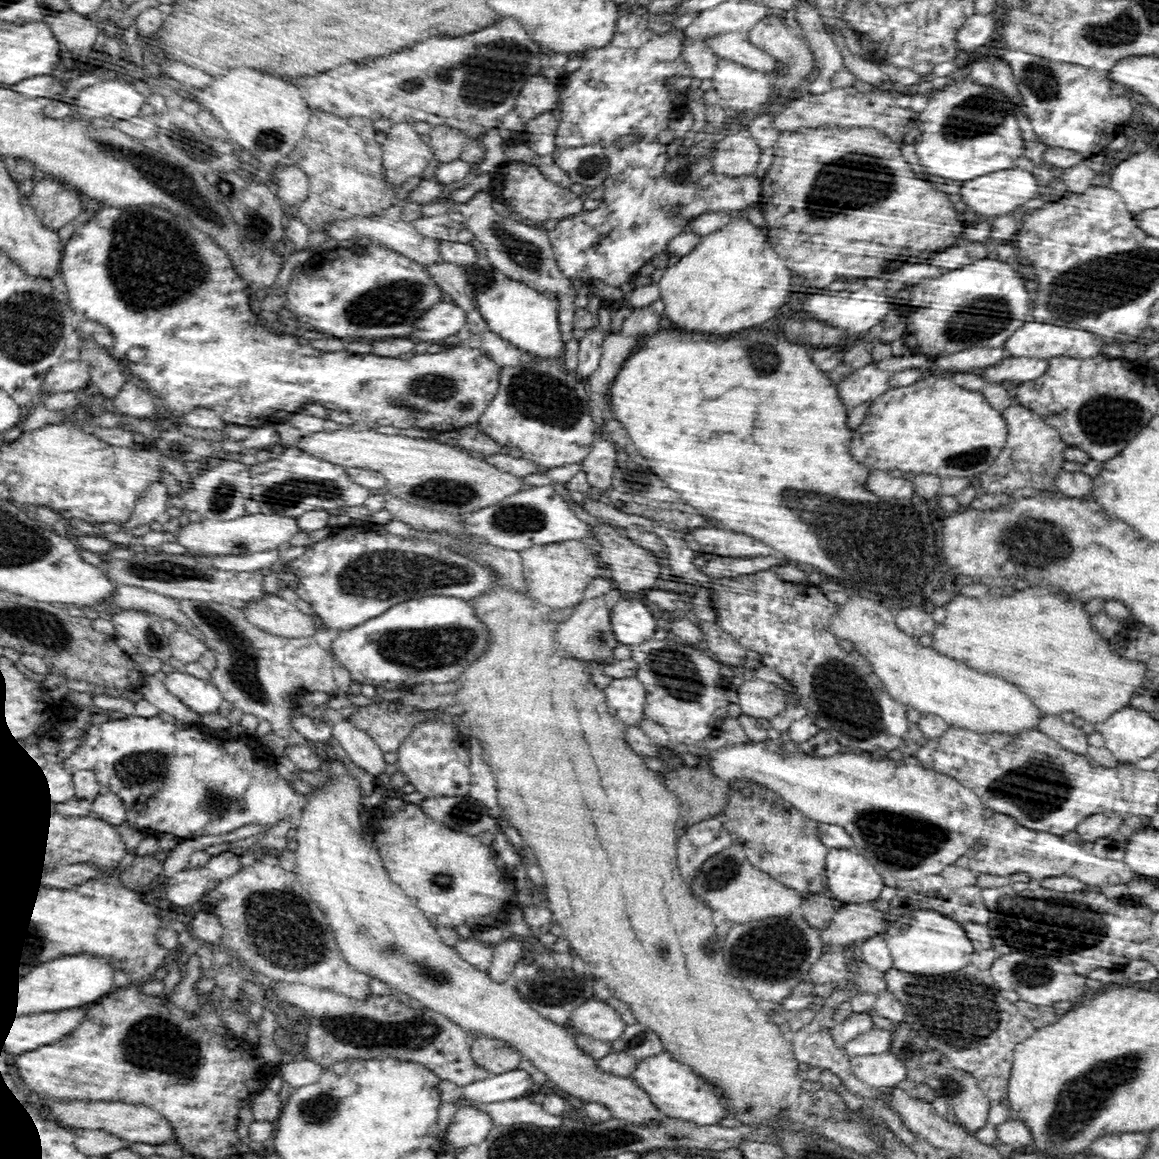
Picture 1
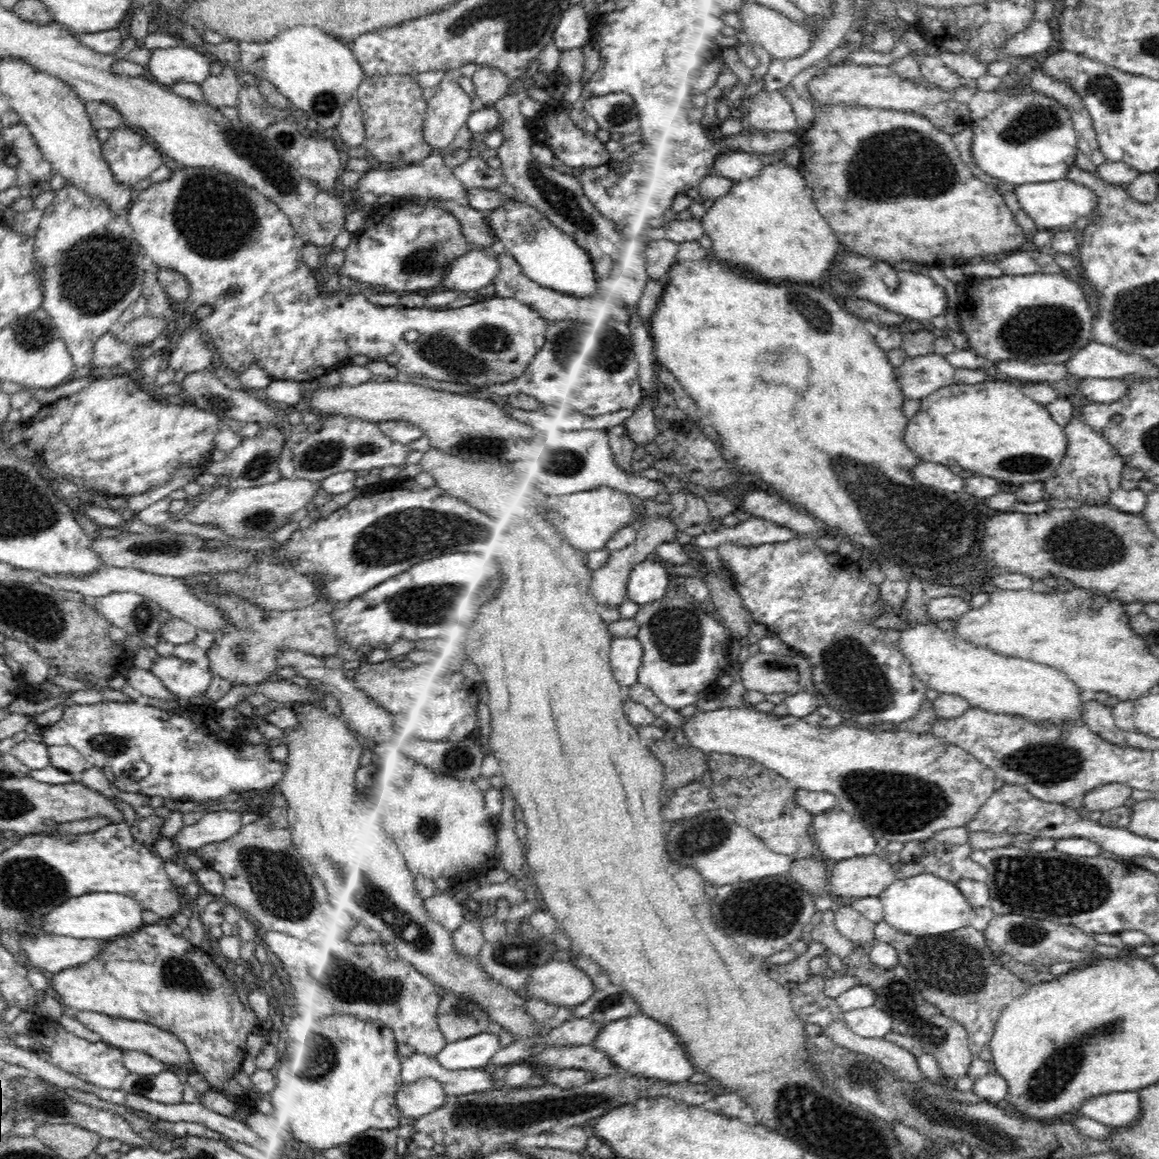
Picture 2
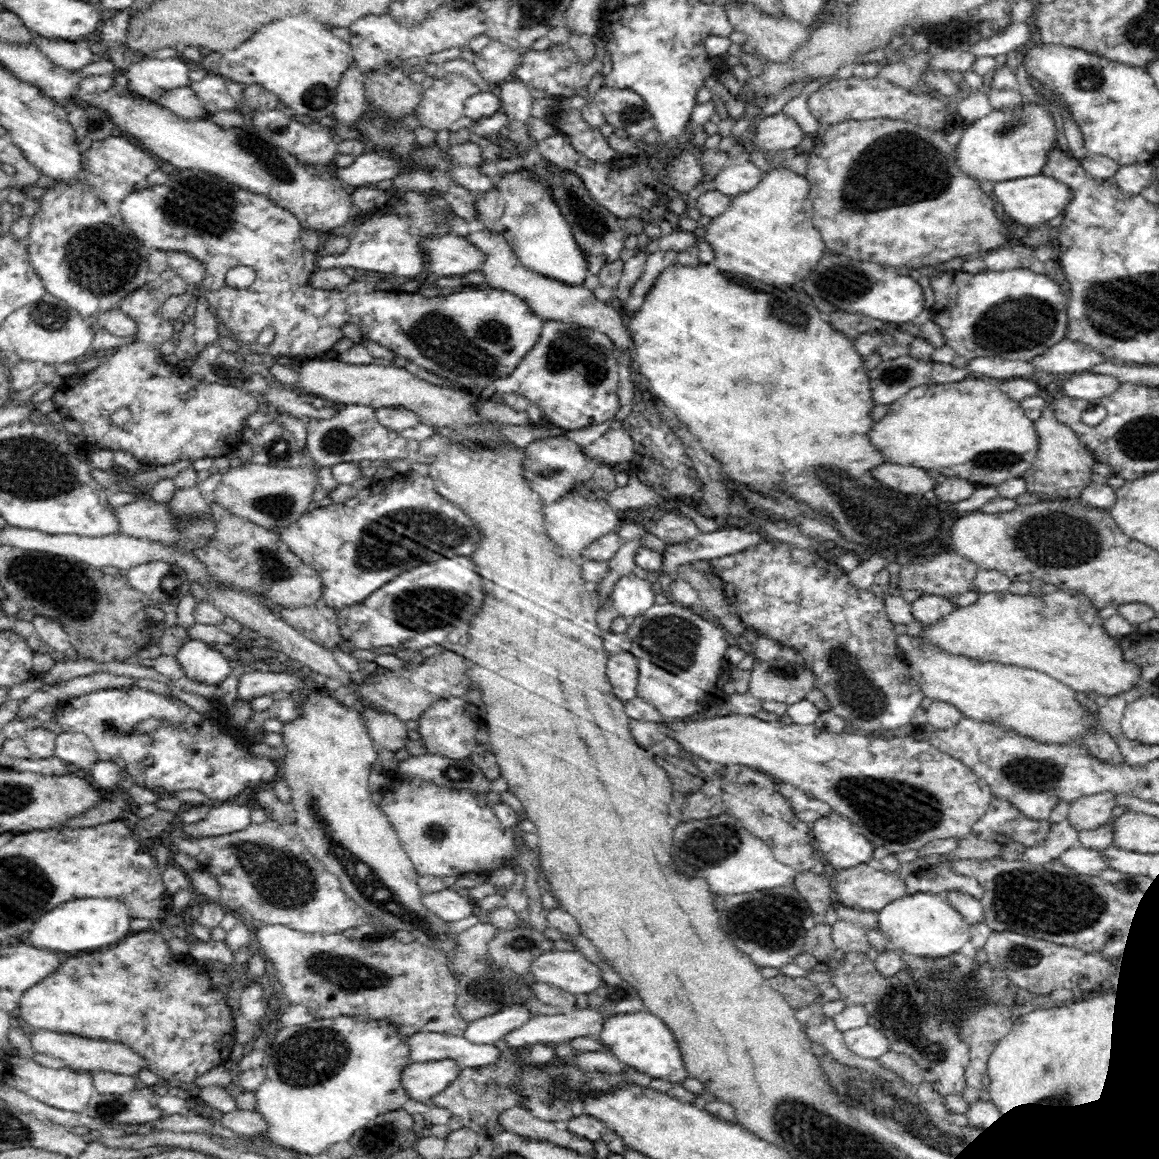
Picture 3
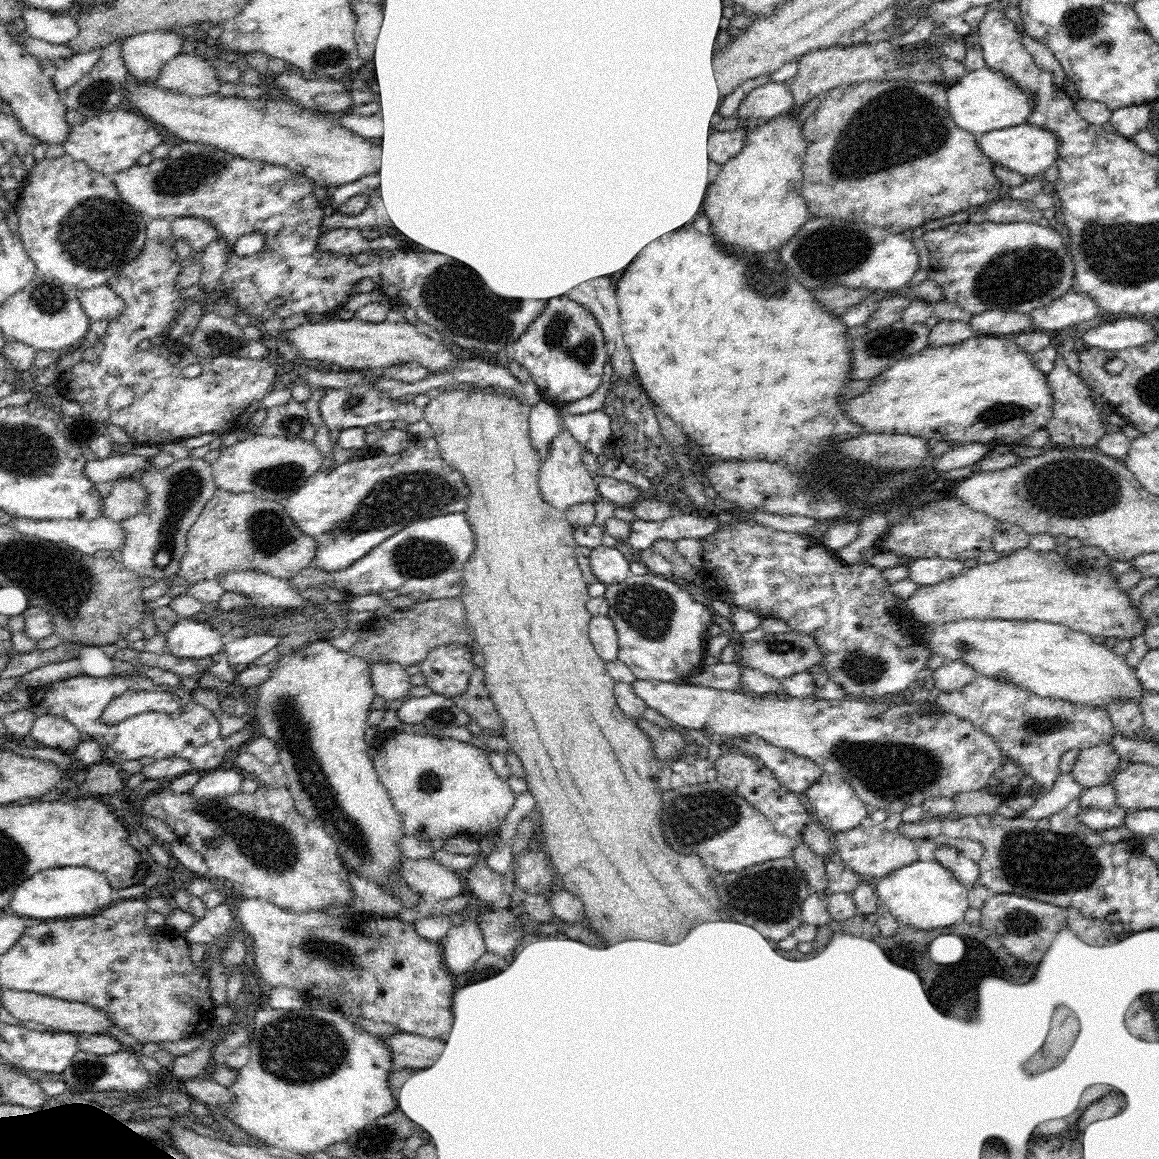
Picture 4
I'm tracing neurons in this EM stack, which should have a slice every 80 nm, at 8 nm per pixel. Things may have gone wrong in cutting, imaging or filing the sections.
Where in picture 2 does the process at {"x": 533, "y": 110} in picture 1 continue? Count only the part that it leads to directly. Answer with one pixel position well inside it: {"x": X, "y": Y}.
{"x": 574, "y": 31}

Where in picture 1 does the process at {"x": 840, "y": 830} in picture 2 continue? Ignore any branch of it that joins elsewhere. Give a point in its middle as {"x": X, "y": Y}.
{"x": 851, "y": 879}

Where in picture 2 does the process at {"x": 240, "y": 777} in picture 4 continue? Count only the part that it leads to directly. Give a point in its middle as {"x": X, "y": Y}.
{"x": 218, "y": 826}

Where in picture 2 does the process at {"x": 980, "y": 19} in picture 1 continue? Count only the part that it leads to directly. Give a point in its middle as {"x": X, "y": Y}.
{"x": 1038, "y": 36}

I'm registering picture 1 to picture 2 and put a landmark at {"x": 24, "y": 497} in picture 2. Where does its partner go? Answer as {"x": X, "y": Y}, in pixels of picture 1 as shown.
{"x": 4, "y": 528}

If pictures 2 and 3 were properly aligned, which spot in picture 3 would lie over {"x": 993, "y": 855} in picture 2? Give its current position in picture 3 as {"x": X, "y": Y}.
{"x": 990, "y": 871}

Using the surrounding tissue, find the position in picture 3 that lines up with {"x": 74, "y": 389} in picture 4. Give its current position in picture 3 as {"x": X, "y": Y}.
{"x": 74, "y": 405}

